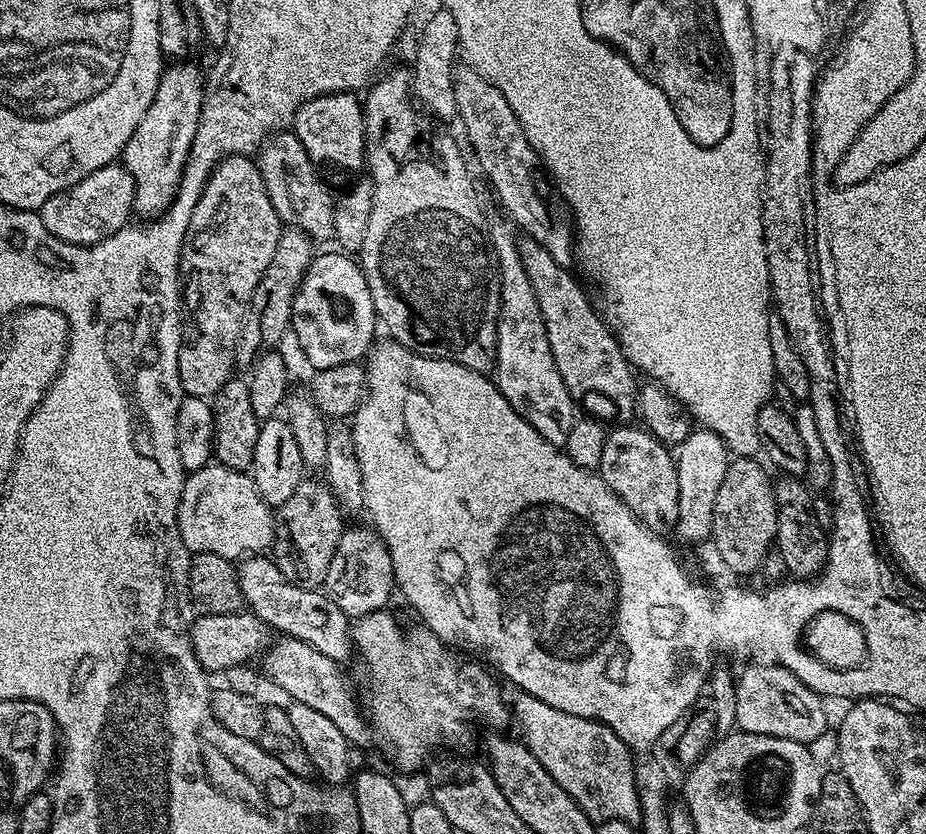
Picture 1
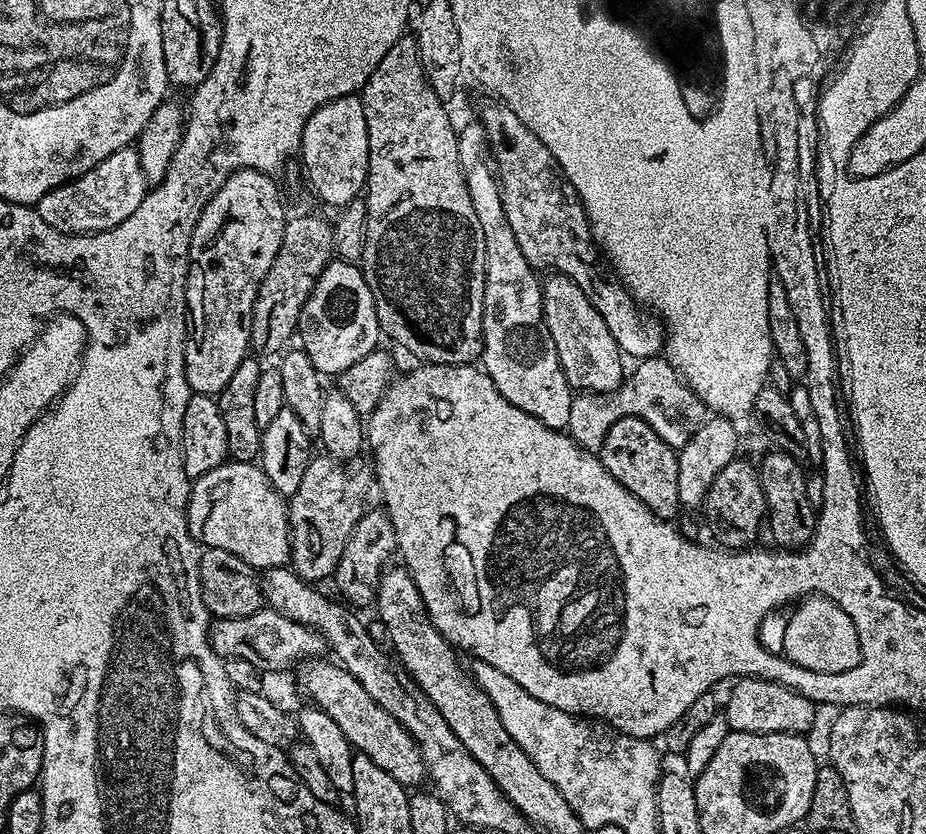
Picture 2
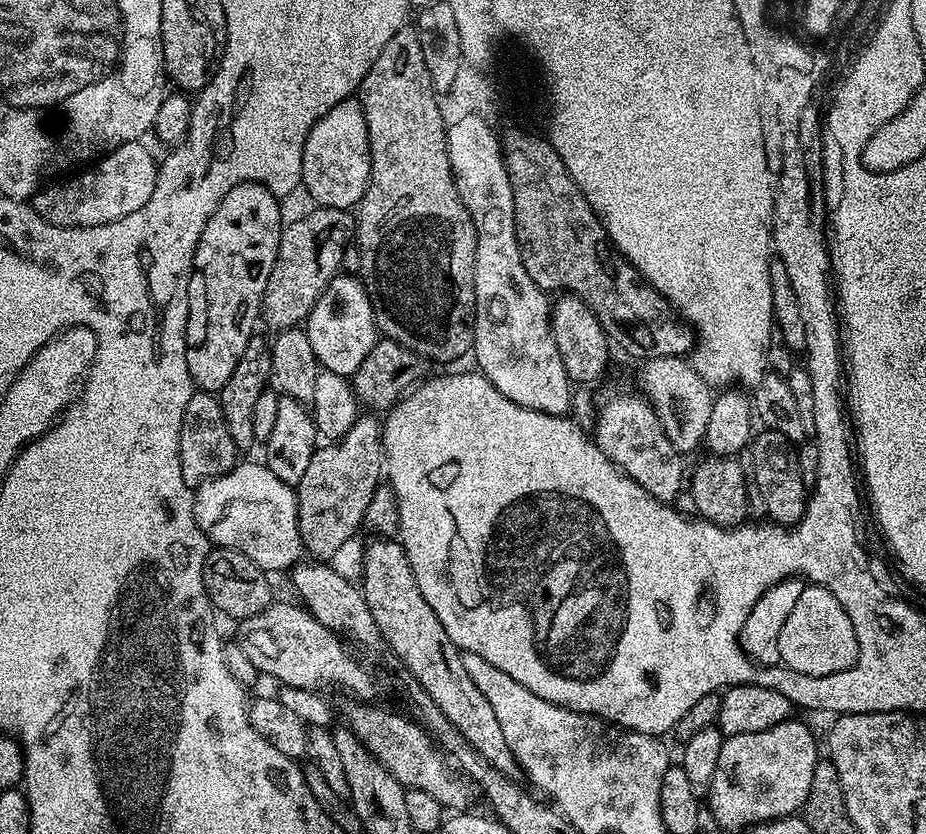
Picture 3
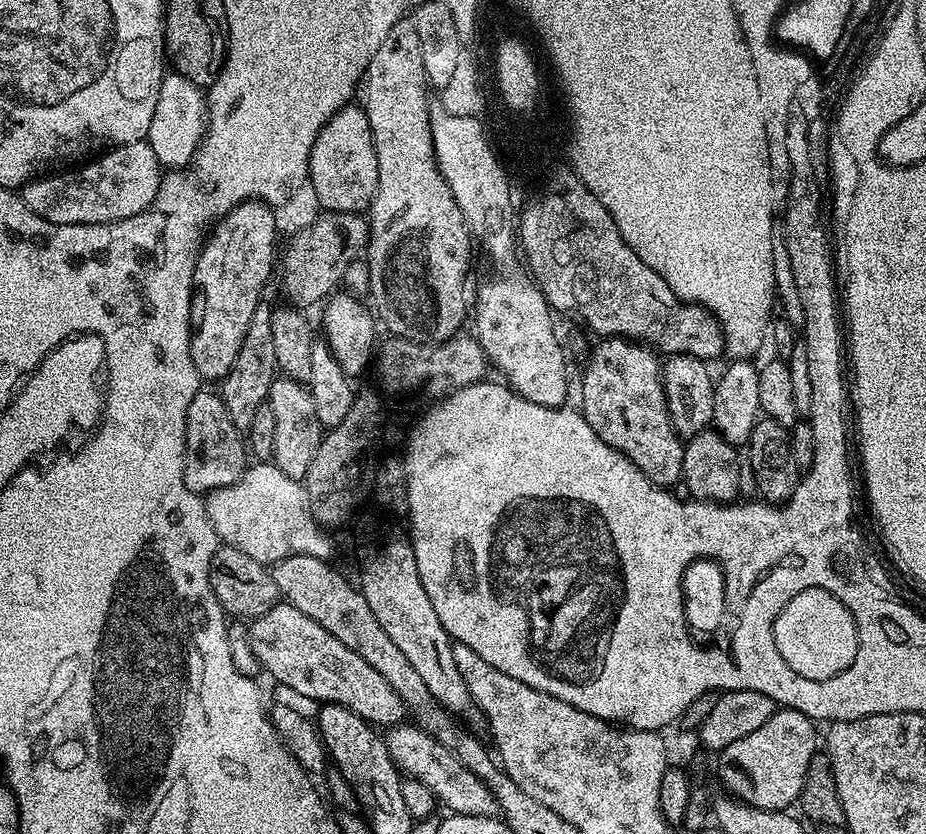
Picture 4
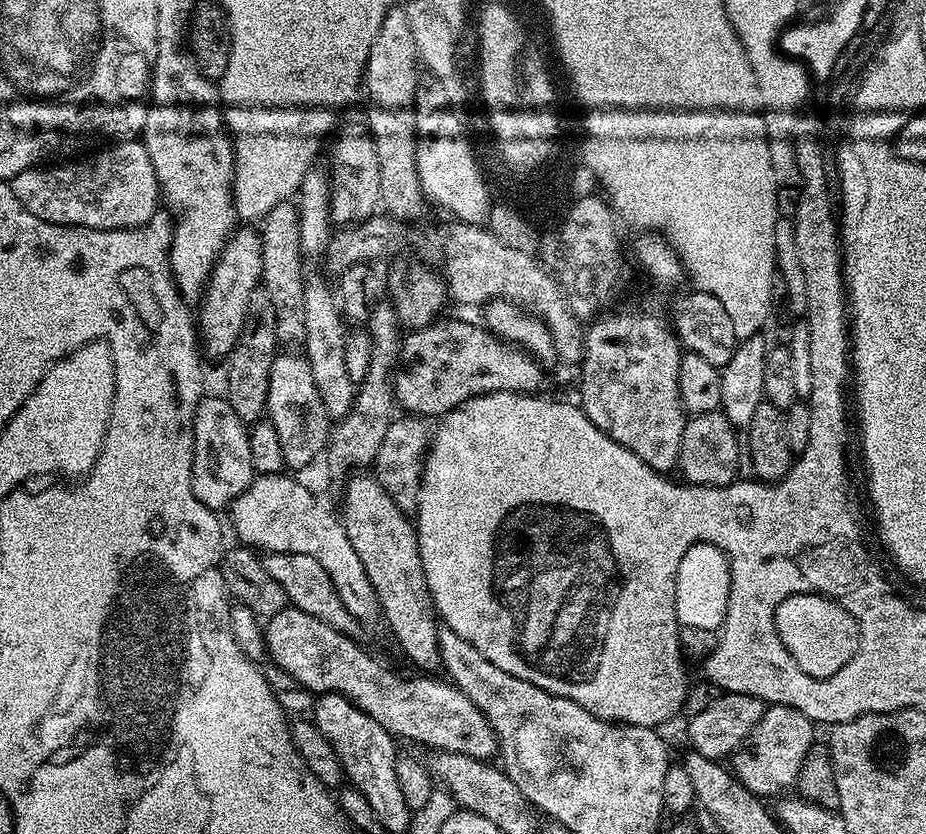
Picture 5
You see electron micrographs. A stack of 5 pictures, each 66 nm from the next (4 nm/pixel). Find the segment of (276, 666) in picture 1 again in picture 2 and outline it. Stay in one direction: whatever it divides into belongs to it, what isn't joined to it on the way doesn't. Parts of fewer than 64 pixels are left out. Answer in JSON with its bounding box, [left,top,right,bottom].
[296,658,425,786]

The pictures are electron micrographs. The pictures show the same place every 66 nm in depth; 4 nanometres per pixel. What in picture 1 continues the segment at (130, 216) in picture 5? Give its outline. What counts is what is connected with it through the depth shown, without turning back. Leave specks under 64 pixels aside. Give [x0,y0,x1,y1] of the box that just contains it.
[38,162,134,244]

